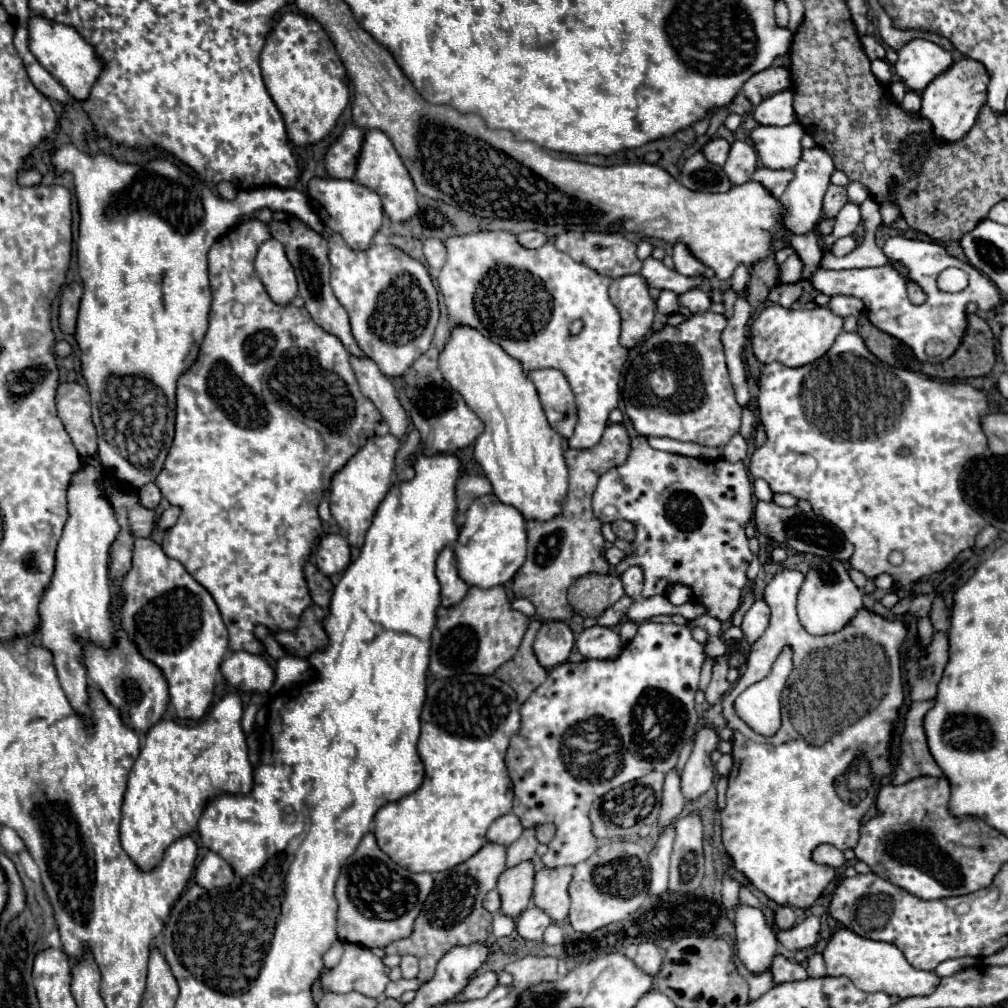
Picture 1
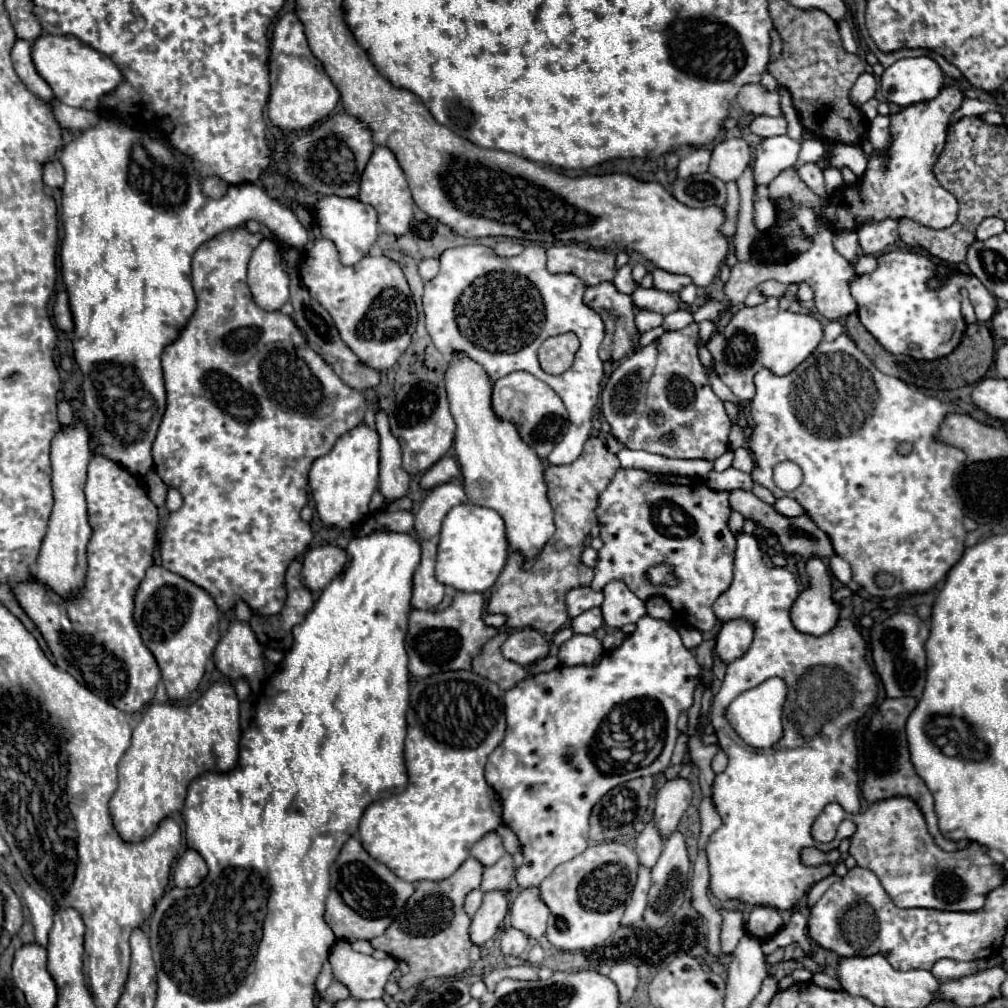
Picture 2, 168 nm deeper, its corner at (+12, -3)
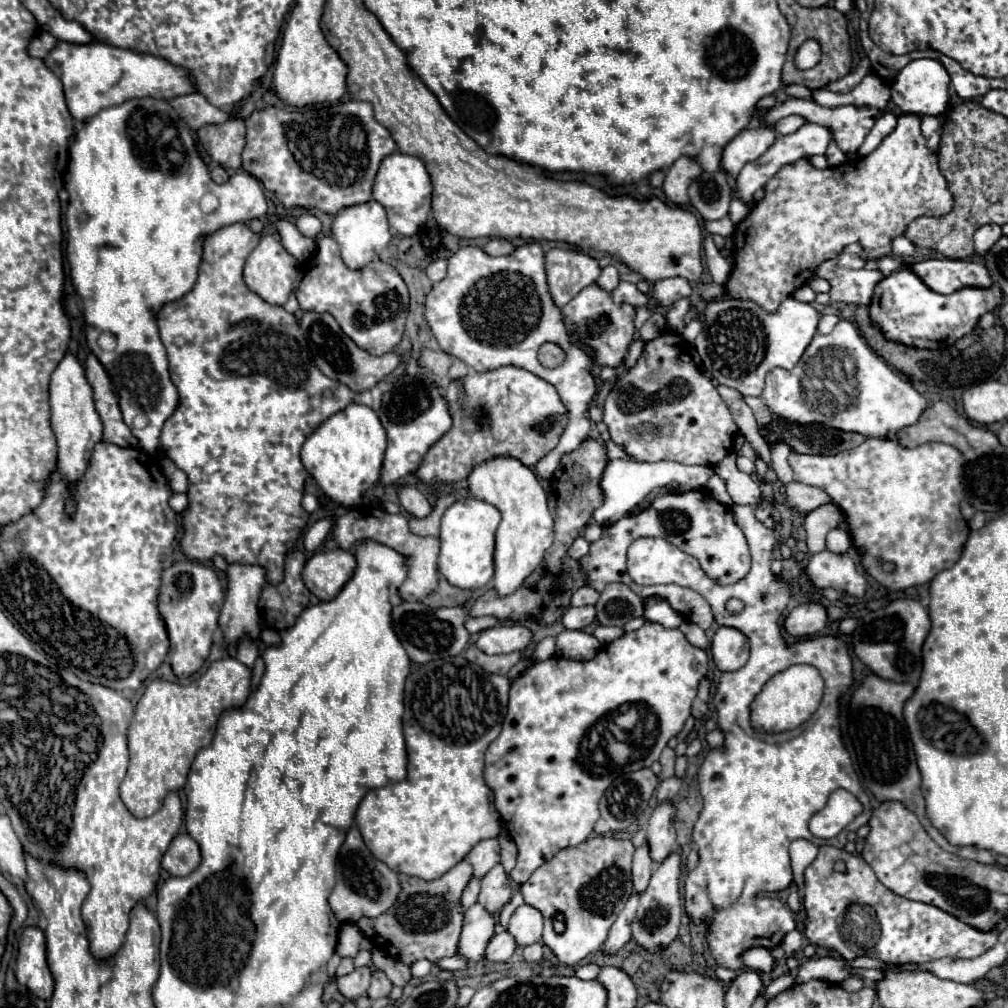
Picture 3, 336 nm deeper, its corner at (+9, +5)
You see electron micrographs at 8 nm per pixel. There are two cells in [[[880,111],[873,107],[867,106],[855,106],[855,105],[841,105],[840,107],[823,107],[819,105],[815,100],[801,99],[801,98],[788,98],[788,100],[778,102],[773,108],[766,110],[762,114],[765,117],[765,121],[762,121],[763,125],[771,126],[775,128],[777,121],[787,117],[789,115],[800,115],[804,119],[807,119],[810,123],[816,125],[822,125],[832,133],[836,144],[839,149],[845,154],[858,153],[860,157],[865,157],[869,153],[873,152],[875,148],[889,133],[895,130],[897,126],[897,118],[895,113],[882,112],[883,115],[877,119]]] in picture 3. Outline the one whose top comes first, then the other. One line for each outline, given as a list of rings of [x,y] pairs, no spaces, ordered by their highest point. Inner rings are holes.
[[[788,98],[788,100],[778,102],[773,108],[766,110],[762,114],[765,117],[765,121],[762,121],[763,125],[771,126],[775,128],[777,121],[787,117],[789,115],[800,115],[804,119],[807,119],[810,123],[815,123],[816,125],[822,125],[832,133],[836,144],[839,149],[845,154],[856,153],[859,146],[865,140],[865,136],[869,133],[875,121],[877,120],[877,115],[880,111],[873,107],[867,106],[855,106],[855,105],[841,105],[840,107],[823,107],[819,105],[815,100],[801,99],[801,98]]]
[[[882,113],[883,115],[875,121],[873,128],[871,128],[869,133],[865,136],[865,140],[863,140],[859,149],[857,149],[856,152],[860,155],[860,157],[865,157],[869,153],[873,152],[874,149],[881,144],[881,141],[883,141],[889,133],[892,133],[892,131],[895,130],[895,127],[897,126],[895,113]]]

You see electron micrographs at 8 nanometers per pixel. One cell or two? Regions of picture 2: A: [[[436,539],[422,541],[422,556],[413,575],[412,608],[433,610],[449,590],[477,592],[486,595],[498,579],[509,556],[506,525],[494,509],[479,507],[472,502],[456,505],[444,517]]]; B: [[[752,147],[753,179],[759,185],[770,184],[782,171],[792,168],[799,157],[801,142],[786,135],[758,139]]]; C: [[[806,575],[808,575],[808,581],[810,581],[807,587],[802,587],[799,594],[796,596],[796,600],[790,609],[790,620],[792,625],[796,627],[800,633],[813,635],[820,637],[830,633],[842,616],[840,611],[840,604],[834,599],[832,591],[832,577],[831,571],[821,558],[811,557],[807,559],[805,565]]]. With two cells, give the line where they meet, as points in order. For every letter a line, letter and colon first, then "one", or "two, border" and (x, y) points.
A: two, border (438, 545), (434, 561), (434, 575), (448, 590)
B: one
C: one

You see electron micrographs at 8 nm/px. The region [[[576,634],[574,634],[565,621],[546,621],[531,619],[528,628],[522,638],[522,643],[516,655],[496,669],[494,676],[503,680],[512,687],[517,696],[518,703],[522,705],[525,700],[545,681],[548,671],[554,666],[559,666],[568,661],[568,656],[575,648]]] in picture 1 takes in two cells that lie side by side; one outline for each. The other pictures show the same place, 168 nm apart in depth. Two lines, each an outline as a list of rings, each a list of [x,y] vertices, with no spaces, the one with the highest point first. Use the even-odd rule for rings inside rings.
[[[537,618],[531,619],[516,655],[493,674],[512,687],[520,705],[548,677],[548,670],[540,665],[533,649],[534,637],[541,623]]]
[[[565,621],[542,622],[533,642],[536,659],[548,671],[567,662],[575,648],[575,639],[576,634]]]

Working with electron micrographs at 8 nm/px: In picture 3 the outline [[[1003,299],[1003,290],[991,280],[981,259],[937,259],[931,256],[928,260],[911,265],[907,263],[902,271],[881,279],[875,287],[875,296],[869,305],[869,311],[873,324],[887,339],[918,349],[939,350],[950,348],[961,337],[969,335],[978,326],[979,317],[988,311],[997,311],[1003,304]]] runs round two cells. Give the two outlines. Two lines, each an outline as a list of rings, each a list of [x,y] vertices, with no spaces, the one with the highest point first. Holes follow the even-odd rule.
[[[937,259],[912,263],[912,270],[929,289],[943,295],[949,295],[959,289],[983,288],[994,285],[989,272],[981,259]]]
[[[907,263],[902,271],[879,281],[869,311],[873,324],[887,339],[918,349],[939,350],[950,348],[961,337],[969,335],[978,326],[979,317],[988,311],[997,311],[1003,299],[1003,290],[997,284],[988,289],[967,287],[949,295],[936,293],[913,273],[912,266]]]

